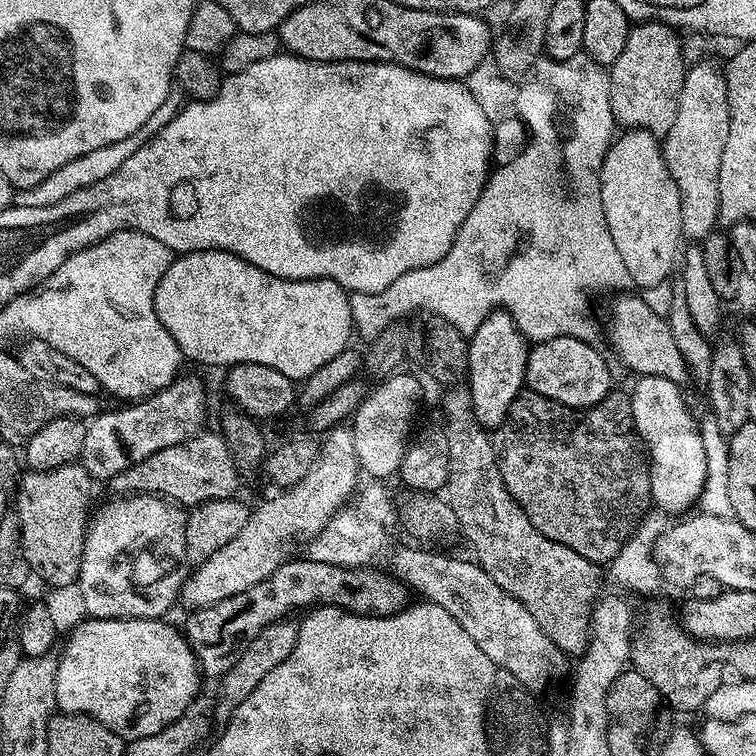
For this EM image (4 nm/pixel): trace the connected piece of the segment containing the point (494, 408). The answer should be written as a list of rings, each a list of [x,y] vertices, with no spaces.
[[[503,310],[490,313],[468,340],[466,387],[474,414],[483,428],[500,428],[520,393],[525,391],[524,375],[529,347],[529,341],[518,330],[514,318]]]

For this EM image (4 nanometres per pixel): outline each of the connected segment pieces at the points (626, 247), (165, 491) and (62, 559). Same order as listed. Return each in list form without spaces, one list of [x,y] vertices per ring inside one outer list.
[[[641,128],[621,131],[613,139],[602,162],[600,193],[602,210],[606,210],[610,235],[622,254],[622,260],[626,262],[633,285],[637,289],[645,290],[667,281],[671,277],[672,267],[675,264],[675,268],[677,267],[678,257],[682,252],[680,240],[682,241],[684,231],[682,230],[682,198],[678,194],[678,186],[674,186],[674,178],[670,178],[661,141]]]
[[[201,430],[178,446],[166,446],[166,450],[158,450],[150,454],[150,458],[142,458],[142,462],[132,464],[110,481],[110,487],[116,491],[113,493],[162,496],[188,510],[211,500],[235,497],[239,493],[236,491],[240,484],[242,485],[242,477],[236,469],[234,458],[224,437],[216,430]]]
[[[77,462],[75,464],[67,464],[66,466],[58,466],[54,470],[42,470],[41,472],[33,472],[31,470],[25,471],[19,477],[18,483],[20,485],[16,488],[16,501],[14,501],[14,508],[20,512],[20,520],[24,526],[24,552],[27,553],[26,559],[31,562],[30,568],[33,577],[41,576],[48,584],[53,584],[56,588],[68,588],[77,583],[80,578],[80,571],[82,570],[82,554],[84,553],[84,539],[88,537],[88,525],[90,523],[90,511],[88,507],[92,504],[92,484],[94,485],[94,477],[92,477],[83,463]]]

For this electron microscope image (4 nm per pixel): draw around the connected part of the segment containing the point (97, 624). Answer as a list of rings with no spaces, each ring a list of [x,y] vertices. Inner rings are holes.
[[[84,618],[84,621],[69,634],[68,641],[64,644],[64,649],[58,652],[56,681],[54,682],[56,708],[64,714],[94,718],[98,722],[102,722],[102,726],[106,726],[114,735],[119,736],[125,742],[148,738],[152,734],[158,734],[164,727],[168,727],[176,719],[182,718],[184,712],[193,704],[193,701],[201,695],[199,692],[202,673],[200,671],[200,663],[197,662],[196,656],[193,654],[191,646],[188,645],[188,639],[184,637],[183,631],[177,625],[175,628],[174,625],[167,624],[168,622],[164,618],[159,620],[98,620],[95,618]]]

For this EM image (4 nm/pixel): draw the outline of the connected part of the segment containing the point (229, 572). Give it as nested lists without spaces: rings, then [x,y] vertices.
[[[339,426],[323,433],[314,466],[310,466],[308,473],[294,487],[277,491],[277,496],[262,501],[257,508],[253,507],[246,526],[242,526],[242,530],[238,530],[222,550],[210,554],[210,558],[195,565],[185,575],[180,585],[179,603],[184,603],[188,610],[205,608],[214,602],[222,602],[222,598],[250,590],[250,586],[258,586],[262,578],[270,578],[270,574],[289,559],[292,539],[306,542],[317,536],[335,512],[353,499],[358,488],[356,479],[361,479],[361,476],[351,427]]]

